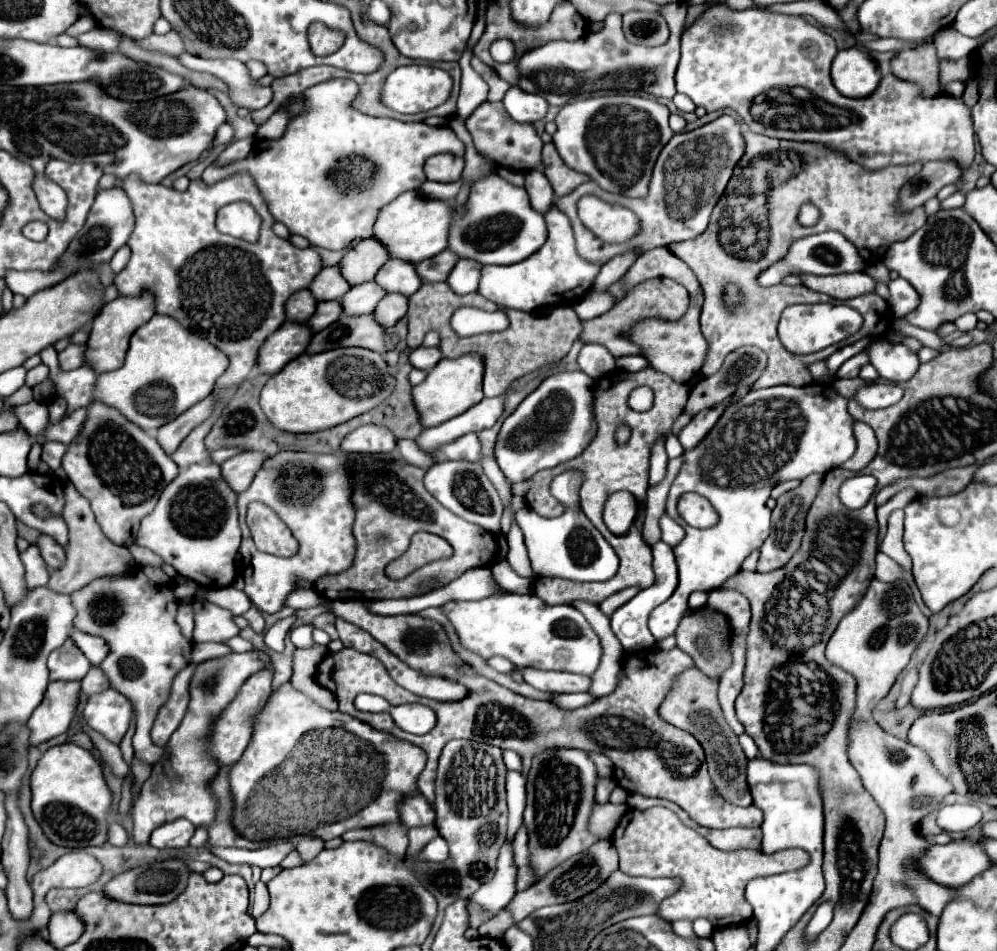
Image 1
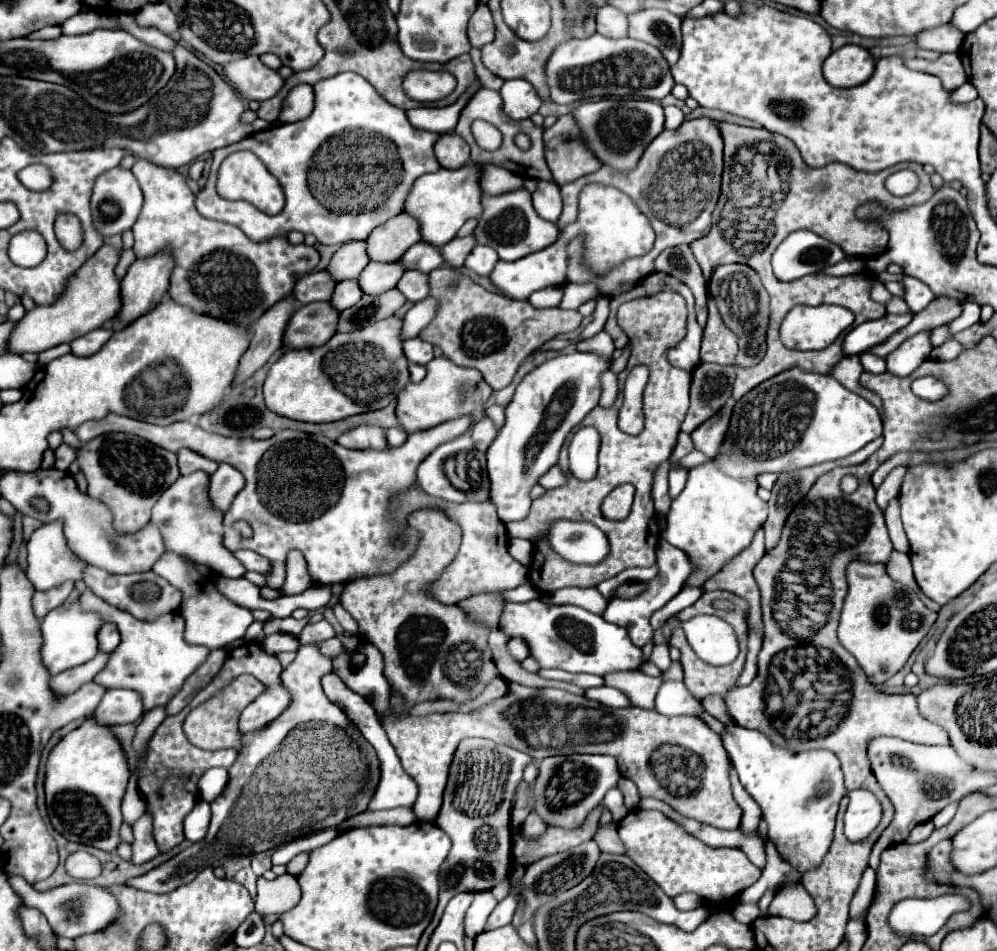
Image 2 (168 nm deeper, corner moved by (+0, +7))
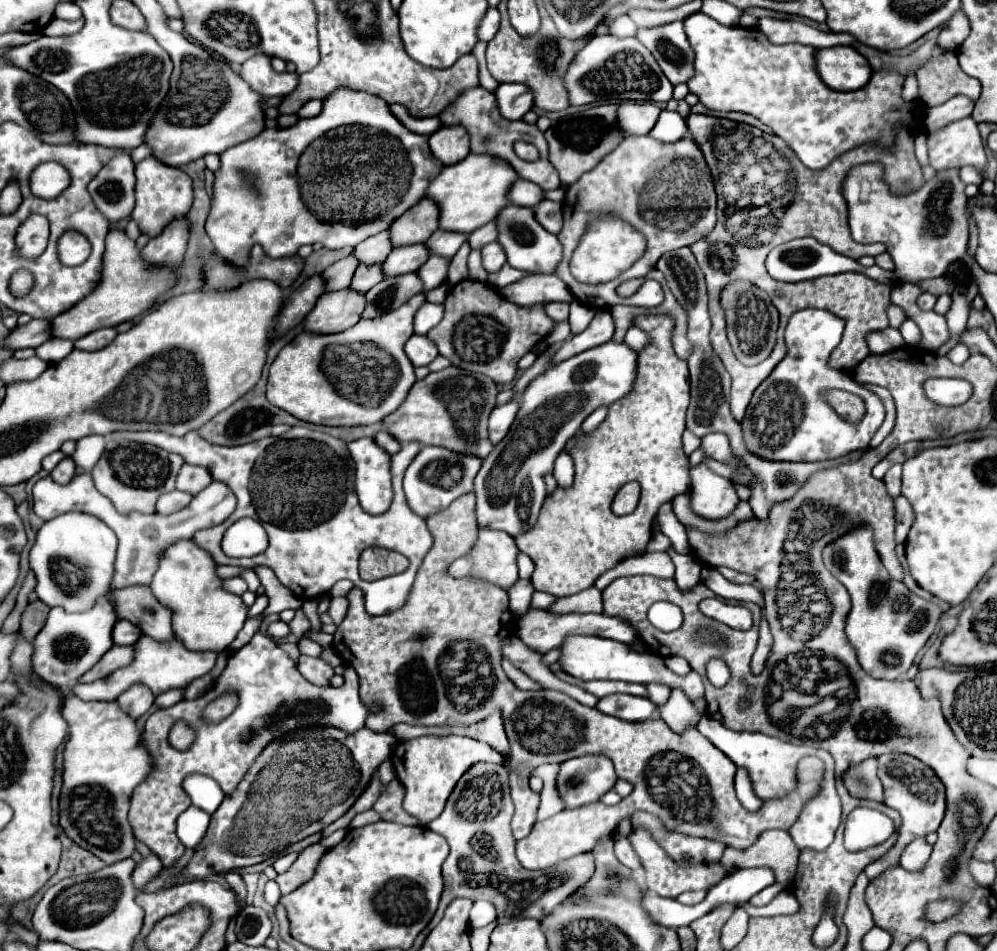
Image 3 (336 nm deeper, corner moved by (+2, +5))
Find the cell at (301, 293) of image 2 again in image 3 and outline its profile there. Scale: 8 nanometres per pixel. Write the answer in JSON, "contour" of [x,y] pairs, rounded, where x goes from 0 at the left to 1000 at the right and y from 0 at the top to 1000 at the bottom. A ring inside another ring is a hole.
{"contour":[[[345,270],[341,274],[337,274],[335,279],[331,279],[325,287],[323,287],[323,293],[325,293],[325,300],[327,300],[327,306],[341,306],[341,304],[347,304],[353,295],[353,289],[357,285],[359,277],[355,270]]]}

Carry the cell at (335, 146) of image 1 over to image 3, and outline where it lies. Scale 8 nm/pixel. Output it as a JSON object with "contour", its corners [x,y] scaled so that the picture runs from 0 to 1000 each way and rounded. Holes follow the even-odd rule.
{"contour":[[[341,91],[337,96],[333,96],[327,104],[325,104],[325,115],[321,117],[321,121],[313,123],[313,125],[301,125],[297,131],[289,134],[289,136],[265,136],[261,142],[257,142],[251,148],[245,148],[241,152],[231,155],[229,159],[225,159],[225,163],[221,161],[221,178],[215,182],[215,195],[213,195],[213,216],[211,216],[211,224],[207,230],[207,245],[213,251],[217,266],[223,268],[227,274],[235,277],[235,279],[245,279],[249,272],[249,264],[253,262],[253,258],[263,258],[265,266],[271,270],[291,270],[297,268],[299,260],[303,258],[333,258],[331,262],[343,262],[343,260],[357,260],[361,253],[387,243],[393,234],[393,230],[397,230],[399,226],[403,226],[409,218],[417,216],[425,203],[427,197],[431,192],[433,186],[437,186],[443,178],[443,171],[433,163],[431,155],[429,155],[429,142],[419,142],[409,138],[391,117],[389,108],[385,108],[385,104],[381,104],[379,100],[373,98],[365,98],[365,96],[353,96],[349,91]],[[247,186],[255,186],[257,188],[257,199],[271,199],[271,203],[265,205],[257,205],[249,199],[249,190]]]}

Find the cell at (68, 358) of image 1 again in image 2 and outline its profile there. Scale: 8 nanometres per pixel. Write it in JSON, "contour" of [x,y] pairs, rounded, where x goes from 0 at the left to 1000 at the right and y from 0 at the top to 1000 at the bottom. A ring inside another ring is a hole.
{"contour":[[[96,346],[88,352],[82,352],[78,356],[74,356],[72,363],[72,371],[78,375],[90,375],[94,373],[98,367],[102,367],[102,363],[112,354],[112,346]]]}

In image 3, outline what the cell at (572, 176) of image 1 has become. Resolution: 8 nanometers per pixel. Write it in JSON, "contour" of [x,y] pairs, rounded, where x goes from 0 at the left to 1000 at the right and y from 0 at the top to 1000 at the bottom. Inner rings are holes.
{"contour":[[[600,110],[596,115],[572,119],[556,127],[554,134],[548,138],[548,148],[552,152],[552,171],[560,180],[564,197],[574,195],[582,184],[594,180],[612,159],[616,159],[622,152],[626,142],[618,138],[616,121],[618,121],[618,110]]]}

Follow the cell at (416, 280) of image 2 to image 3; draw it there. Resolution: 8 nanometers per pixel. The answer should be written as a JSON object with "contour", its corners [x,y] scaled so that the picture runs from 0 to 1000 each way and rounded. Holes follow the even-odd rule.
{"contour":[[[437,268],[431,270],[431,272],[417,285],[417,289],[421,291],[421,295],[423,295],[423,300],[425,300],[423,308],[427,310],[429,306],[433,306],[433,304],[437,304],[439,300],[447,298],[447,285],[449,285],[449,274],[441,272],[441,270],[437,270]]]}

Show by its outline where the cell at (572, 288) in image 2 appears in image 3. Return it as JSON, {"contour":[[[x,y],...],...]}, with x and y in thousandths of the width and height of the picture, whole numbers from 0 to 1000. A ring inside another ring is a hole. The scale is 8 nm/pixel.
{"contour":[[[550,319],[546,321],[546,327],[552,331],[556,338],[566,338],[570,335],[570,319]]]}

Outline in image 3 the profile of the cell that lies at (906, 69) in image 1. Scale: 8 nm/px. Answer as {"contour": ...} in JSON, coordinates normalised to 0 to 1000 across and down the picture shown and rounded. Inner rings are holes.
{"contour":[[[955,54],[945,56],[943,60],[933,62],[919,75],[921,89],[923,89],[923,104],[929,110],[943,110],[957,100],[969,100],[973,104],[981,104],[983,87],[969,79],[961,62]]]}

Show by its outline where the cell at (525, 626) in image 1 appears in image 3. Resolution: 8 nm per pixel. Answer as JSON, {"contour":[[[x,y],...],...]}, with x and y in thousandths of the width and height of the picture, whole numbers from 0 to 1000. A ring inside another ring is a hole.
{"contour":[[[570,668],[562,678],[560,699],[570,710],[576,710],[576,712],[586,714],[586,716],[622,714],[622,716],[644,718],[644,720],[654,718],[654,716],[662,716],[662,718],[668,718],[670,722],[684,722],[692,737],[706,731],[706,720],[704,720],[704,714],[698,706],[692,706],[692,710],[688,710],[688,712],[680,712],[678,708],[674,708],[666,699],[664,691],[650,689],[650,687],[640,687],[640,685],[632,682],[628,676],[616,674],[616,672],[606,672],[606,670],[596,670],[596,668]]]}

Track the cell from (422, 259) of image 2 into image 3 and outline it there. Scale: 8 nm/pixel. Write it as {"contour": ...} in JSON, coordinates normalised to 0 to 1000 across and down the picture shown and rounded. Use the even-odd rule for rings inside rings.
{"contour":[[[437,243],[425,258],[429,260],[431,268],[439,268],[443,272],[453,272],[461,258],[469,251],[469,247],[457,247],[449,243]]]}

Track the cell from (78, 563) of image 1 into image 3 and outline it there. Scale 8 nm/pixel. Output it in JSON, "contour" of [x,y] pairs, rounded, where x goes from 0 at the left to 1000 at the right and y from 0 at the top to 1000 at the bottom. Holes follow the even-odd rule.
{"contour":[[[32,632],[26,636],[20,659],[24,659],[24,664],[28,664],[28,672],[34,672],[36,666],[44,659],[48,642],[50,642],[50,638],[46,638],[46,634],[42,634],[42,632]]]}

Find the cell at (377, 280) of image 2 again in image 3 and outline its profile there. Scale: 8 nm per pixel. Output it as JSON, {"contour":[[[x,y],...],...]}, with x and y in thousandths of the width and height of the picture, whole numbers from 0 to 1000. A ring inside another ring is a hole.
{"contour":[[[423,258],[413,260],[399,260],[393,262],[393,266],[383,277],[385,291],[399,291],[407,287],[419,285],[429,274],[429,264],[425,264]]]}

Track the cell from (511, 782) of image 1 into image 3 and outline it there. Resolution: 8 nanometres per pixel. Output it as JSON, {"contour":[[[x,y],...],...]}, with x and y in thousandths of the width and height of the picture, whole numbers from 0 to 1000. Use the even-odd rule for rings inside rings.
{"contour":[[[478,947],[471,958],[470,974],[472,976],[483,975],[495,968],[496,965],[497,956],[494,951],[488,947]]]}

